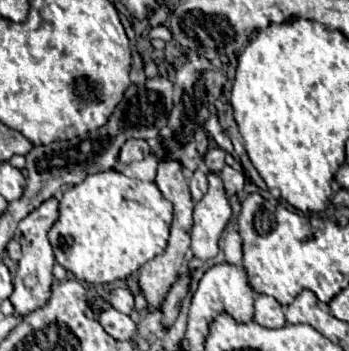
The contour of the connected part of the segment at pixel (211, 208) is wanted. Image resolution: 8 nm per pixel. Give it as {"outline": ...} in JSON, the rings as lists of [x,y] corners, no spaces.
{"outline":[[[206,172],[208,192],[194,206],[192,226],[192,252],[196,258],[214,258],[218,254],[218,240],[230,220],[230,204],[218,172]]]}

